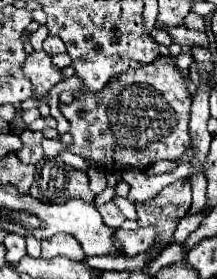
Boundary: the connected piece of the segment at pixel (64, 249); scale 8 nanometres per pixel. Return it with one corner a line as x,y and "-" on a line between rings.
56,234
48,240
42,240
42,258
54,258
54,256
66,256
74,262
84,260
78,242
70,238
70,234

